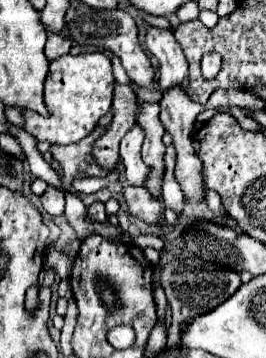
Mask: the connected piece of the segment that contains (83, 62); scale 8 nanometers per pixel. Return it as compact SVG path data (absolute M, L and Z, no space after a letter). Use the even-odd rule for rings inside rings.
M84 53L84 55L62 55L54 61L50 61L50 73L44 82L44 102L50 115L44 117L40 113L22 111L24 115L24 131L28 131L36 141L48 141L58 145L70 145L80 139L84 139L98 123L102 115L106 115L112 107L112 95L114 95L114 75L112 75L112 63L104 53Z

